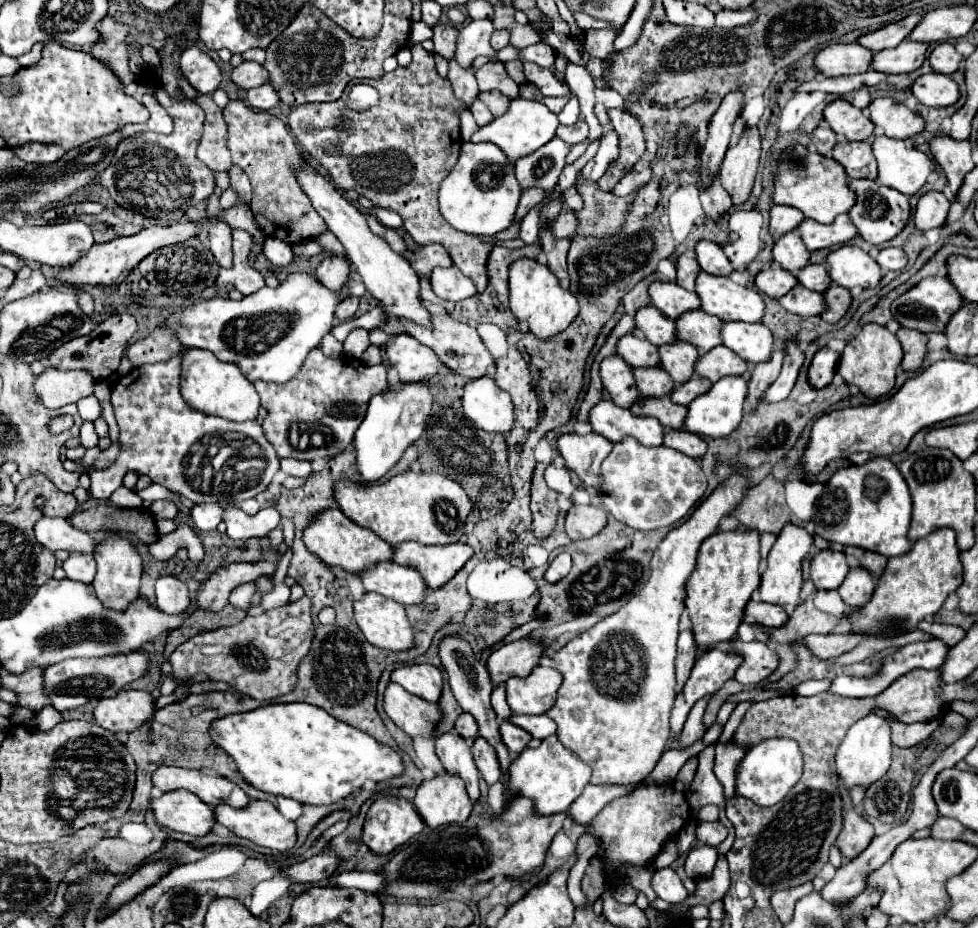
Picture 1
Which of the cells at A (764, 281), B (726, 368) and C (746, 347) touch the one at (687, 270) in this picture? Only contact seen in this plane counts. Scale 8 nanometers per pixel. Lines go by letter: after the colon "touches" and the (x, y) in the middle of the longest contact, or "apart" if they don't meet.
A: apart
B: apart
C: apart

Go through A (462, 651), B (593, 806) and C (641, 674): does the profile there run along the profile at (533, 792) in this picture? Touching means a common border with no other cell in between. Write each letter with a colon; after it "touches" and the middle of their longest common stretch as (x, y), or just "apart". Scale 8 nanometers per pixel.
A: touches (508, 770)
B: touches (579, 795)
C: touches (576, 755)

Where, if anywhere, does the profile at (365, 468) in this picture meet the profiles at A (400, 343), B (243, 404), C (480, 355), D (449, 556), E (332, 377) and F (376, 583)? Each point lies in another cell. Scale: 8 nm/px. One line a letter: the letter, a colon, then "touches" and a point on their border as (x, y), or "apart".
A: touches (417, 382)
B: apart
C: apart
D: apart
E: touches (366, 411)
F: apart

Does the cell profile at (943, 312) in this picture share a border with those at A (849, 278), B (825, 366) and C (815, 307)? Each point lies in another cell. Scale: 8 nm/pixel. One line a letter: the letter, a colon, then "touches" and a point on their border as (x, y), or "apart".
A: apart
B: apart
C: apart

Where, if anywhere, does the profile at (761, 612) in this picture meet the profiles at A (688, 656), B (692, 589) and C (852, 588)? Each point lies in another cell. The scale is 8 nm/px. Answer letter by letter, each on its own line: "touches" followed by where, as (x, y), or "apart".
A: apart
B: touches (744, 609)
C: apart

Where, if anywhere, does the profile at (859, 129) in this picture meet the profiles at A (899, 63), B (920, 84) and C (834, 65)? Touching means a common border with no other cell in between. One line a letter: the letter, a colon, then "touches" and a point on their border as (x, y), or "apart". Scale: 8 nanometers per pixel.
A: apart
B: apart
C: apart

